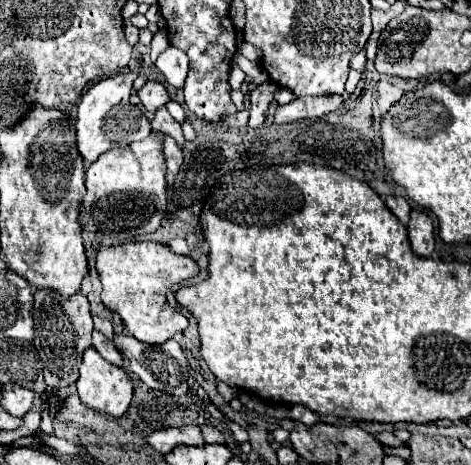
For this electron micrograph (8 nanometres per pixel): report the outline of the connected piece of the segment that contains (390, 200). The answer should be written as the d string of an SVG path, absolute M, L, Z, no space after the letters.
M389 195L389 197L385 199L385 205L393 211L393 215L395 215L403 225L409 223L409 211L411 211L411 207L409 207L409 203L407 203L405 197L401 197L401 195L397 195L397 197Z

